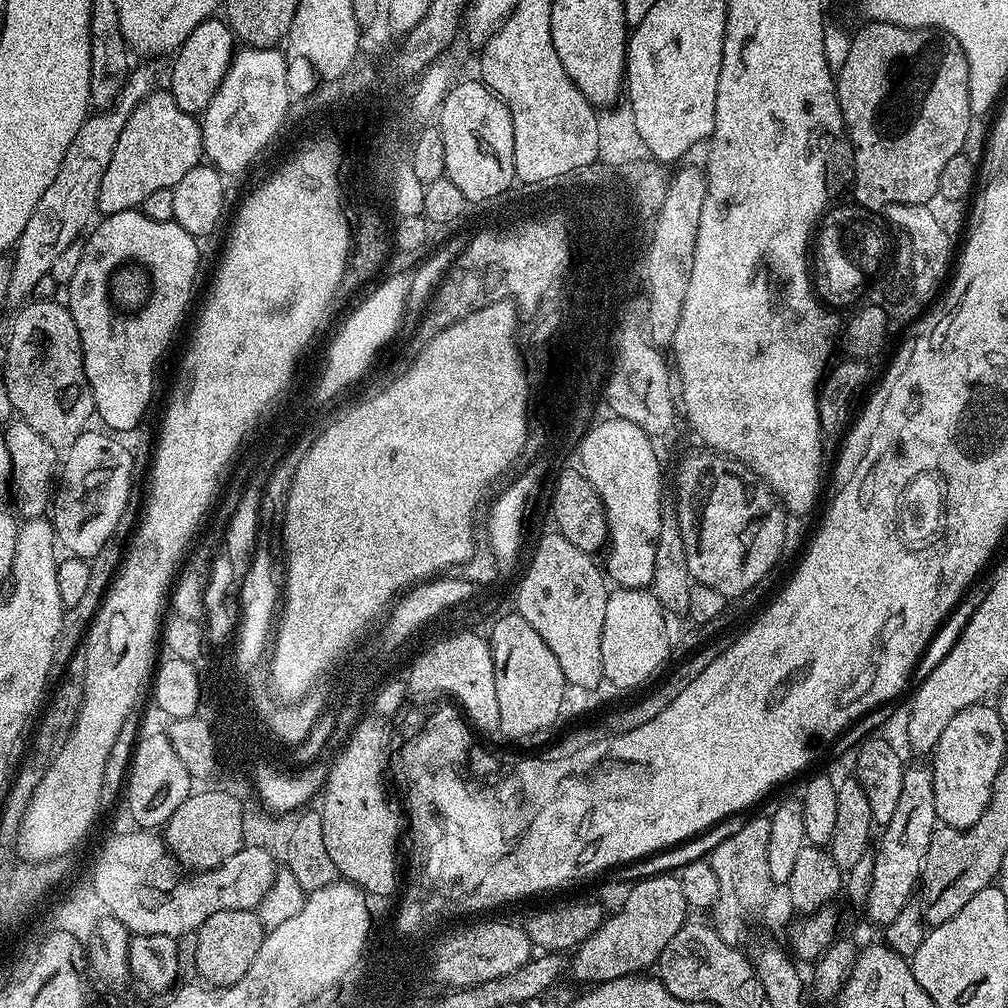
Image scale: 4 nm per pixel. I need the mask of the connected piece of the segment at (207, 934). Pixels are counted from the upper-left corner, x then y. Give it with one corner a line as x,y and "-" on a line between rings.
219,910
212,914
194,933
196,972
200,975
197,977
203,983
217,988
238,982
238,978
250,970
250,962
254,962
265,935
265,926
253,910

